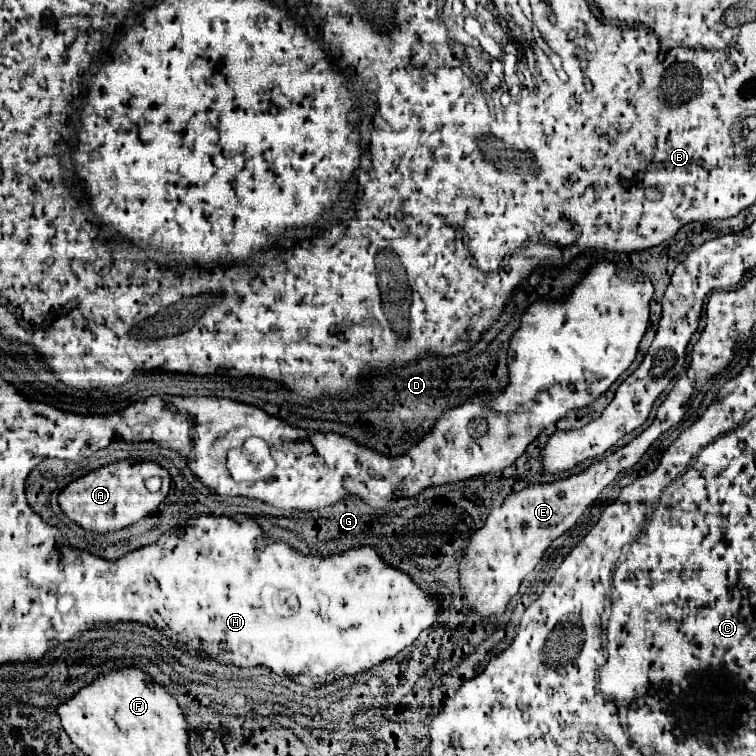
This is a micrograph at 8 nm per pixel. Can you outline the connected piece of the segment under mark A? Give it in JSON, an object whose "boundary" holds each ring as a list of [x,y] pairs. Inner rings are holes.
{"boundary":[[[121,459],[107,463],[99,467],[93,473],[87,473],[83,477],[73,479],[59,495],[59,505],[65,511],[65,515],[79,523],[85,531],[97,531],[97,533],[107,533],[115,531],[121,527],[127,527],[145,515],[151,515],[159,503],[167,497],[171,489],[171,475],[165,467],[155,463],[153,459],[145,461],[133,461],[133,459]],[[149,477],[161,477],[161,489],[157,493],[147,493],[145,483]]]}

